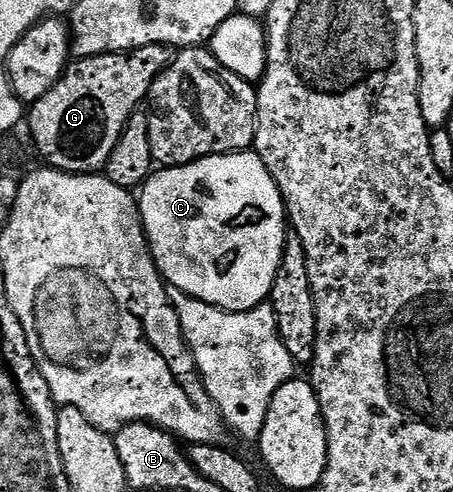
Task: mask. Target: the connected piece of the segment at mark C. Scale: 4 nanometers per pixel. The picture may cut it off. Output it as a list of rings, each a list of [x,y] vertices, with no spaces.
[[[253,151],[221,153],[215,157],[201,157],[198,161],[193,161],[187,165],[159,168],[146,180],[146,184],[141,186],[140,208],[142,211],[142,226],[146,229],[150,253],[153,255],[156,267],[167,286],[184,291],[189,297],[195,297],[229,313],[247,313],[248,310],[256,308],[257,305],[263,304],[269,298],[277,272],[280,271],[282,256],[285,255],[288,218],[286,216],[286,204],[282,202],[280,191],[272,179],[268,167],[264,167],[264,163],[257,153]]]

